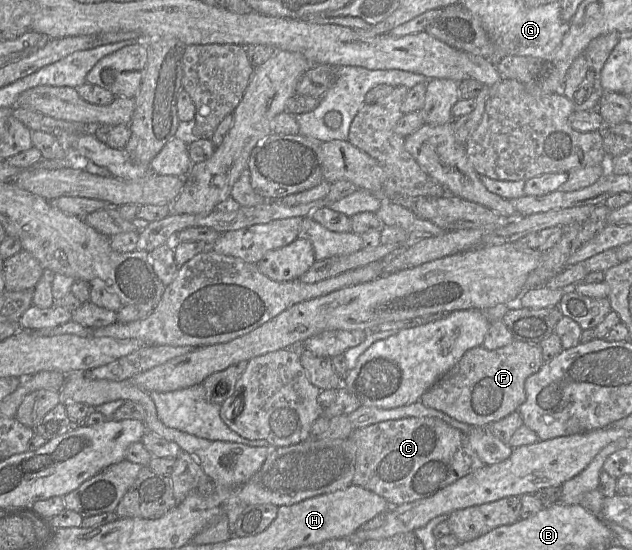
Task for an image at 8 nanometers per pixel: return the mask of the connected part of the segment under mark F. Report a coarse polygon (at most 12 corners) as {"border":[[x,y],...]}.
{"border":[[514,339],[467,350],[420,402],[472,427],[518,410],[543,364]]}

